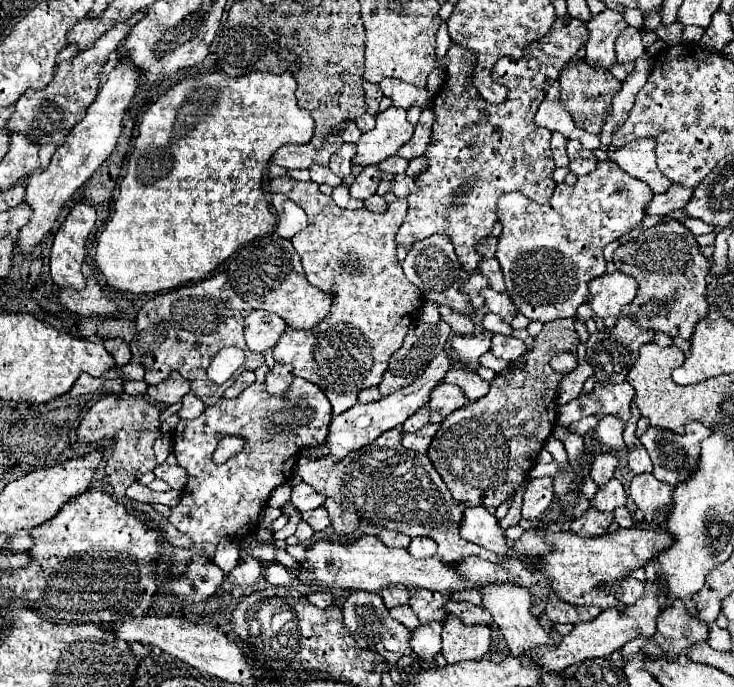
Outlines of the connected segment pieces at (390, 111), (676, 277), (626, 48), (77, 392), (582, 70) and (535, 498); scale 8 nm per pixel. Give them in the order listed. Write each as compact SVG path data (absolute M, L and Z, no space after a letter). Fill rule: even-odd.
M389 106L377 114L377 126L361 134L353 164L371 166L387 156L393 156L413 136L413 124L407 120L407 110Z
M665 218L665 222L655 224L653 228L641 232L633 242L627 242L617 248L615 266L619 272L633 276L639 284L637 296L631 304L623 306L623 316L637 316L637 324L641 328L659 330L667 336L679 336L689 340L693 328L699 320L707 316L707 300L705 300L705 276L711 268L711 258L703 256L695 236L675 218ZM655 300L661 306L661 312L645 314L643 304Z
M627 26L621 34L619 40L615 42L615 52L617 52L617 62L619 64L627 64L627 62L635 62L639 56L645 54L645 46L641 42L639 30Z
M83 374L69 390L69 396L75 398L75 396L83 396L83 394L93 394L93 392L99 392L101 388L105 388L105 382L101 378L93 378L93 376Z
M579 60L565 66L565 70L559 76L559 84L561 84L559 104L571 114L575 126L599 134L599 128L607 116L607 108L611 108L613 96L621 90L621 82L615 80L611 72L603 72L599 68L587 68L587 64Z
M551 476L535 478L523 492L523 508L521 516L525 520L539 520L553 502L553 484Z

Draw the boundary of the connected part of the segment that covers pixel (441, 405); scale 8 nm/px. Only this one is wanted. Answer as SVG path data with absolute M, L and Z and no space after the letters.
M447 382L437 384L429 396L431 422L441 422L445 416L463 408L465 404L469 404L469 400L463 396L463 392L459 392L459 388L455 388L453 384L447 384Z

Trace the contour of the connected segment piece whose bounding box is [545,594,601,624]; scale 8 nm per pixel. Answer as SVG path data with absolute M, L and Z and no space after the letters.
M555 594L549 596L545 614L549 616L551 622L561 622L561 624L577 624L577 622L587 622L593 620L601 610L597 606L571 606L567 602L561 602Z

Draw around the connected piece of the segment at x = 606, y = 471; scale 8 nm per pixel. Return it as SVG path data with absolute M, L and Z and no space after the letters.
M597 454L591 464L591 478L595 480L595 484L597 486L607 484L613 478L615 466L617 466L617 458L613 454Z

